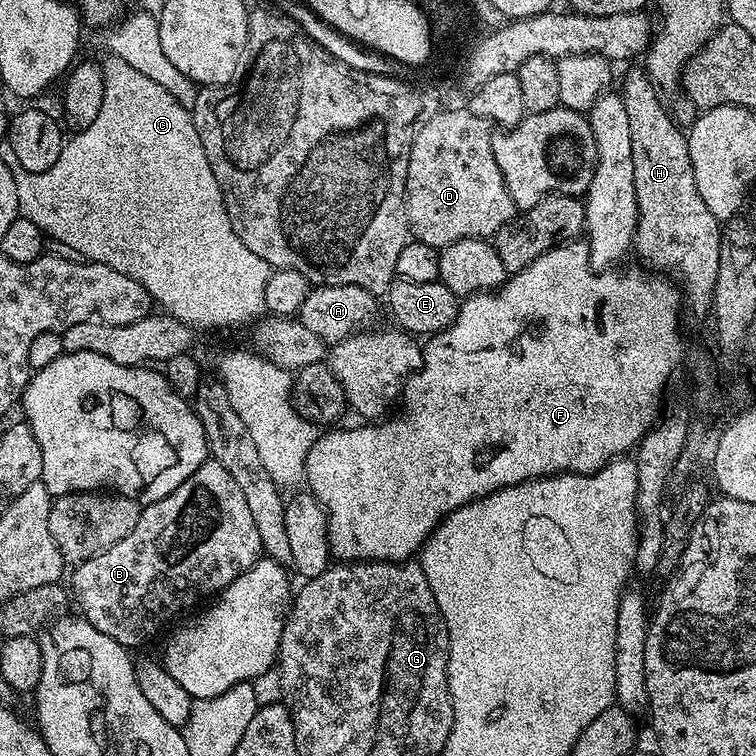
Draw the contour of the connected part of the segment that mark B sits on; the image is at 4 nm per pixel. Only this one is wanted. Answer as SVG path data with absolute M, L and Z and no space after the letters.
M209 458L202 466L198 466L198 470L194 470L194 474L190 474L190 478L186 478L186 482L182 482L182 486L178 486L178 490L166 494L166 498L162 498L158 502L143 505L138 522L134 522L134 530L130 530L130 534L126 534L126 538L122 538L122 542L114 542L114 546L110 546L110 550L102 550L102 554L94 554L94 558L86 558L80 564L75 565L71 569L70 596L74 604L76 600L77 606L80 607L79 615L88 620L90 626L94 626L94 630L102 630L102 634L106 634L106 638L114 638L114 642L118 642L122 647L135 650L139 644L146 643L167 620L174 619L179 612L186 611L191 604L198 603L203 596L215 597L217 592L230 586L230 582L234 582L234 578L242 575L247 568L253 568L261 556L257 527L254 526L253 515L250 514L250 509L246 504L245 495L242 494L242 490L239 489L238 483L234 482L229 471L224 469L218 461Z

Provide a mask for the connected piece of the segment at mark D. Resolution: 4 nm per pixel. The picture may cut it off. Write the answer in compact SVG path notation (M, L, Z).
M467 107L441 110L418 130L414 146L410 150L410 166L406 174L404 201L408 211L408 226L411 235L426 242L426 246L442 249L462 238L492 238L509 220L517 215L518 209L506 190L502 170L494 162L492 149L493 125L469 112Z

